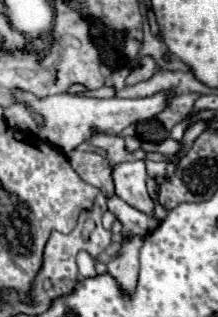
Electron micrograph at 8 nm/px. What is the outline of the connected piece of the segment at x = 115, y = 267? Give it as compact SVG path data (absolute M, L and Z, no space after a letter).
M134 236L126 246L120 248L118 256L108 262L108 272L114 276L118 288L126 292L126 296L134 294L138 284L138 252L142 246L142 236Z

